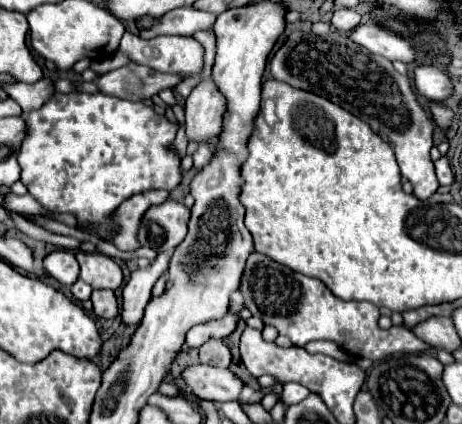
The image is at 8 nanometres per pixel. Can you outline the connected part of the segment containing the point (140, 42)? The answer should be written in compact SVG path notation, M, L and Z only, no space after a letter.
M124 33L120 41L120 49L128 55L134 63L148 65L160 73L176 73L178 77L186 79L190 75L200 75L204 69L204 47L194 41L194 37L174 37L174 35L158 35L154 39L142 39L132 33Z

